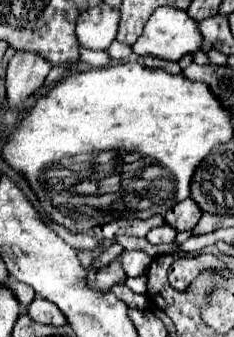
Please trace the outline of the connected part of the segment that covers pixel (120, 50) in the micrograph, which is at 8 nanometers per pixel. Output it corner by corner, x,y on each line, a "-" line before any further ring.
114,40
112,46
108,46
108,52
106,52
112,60
122,60
122,58
128,58
132,54
132,46
122,46

